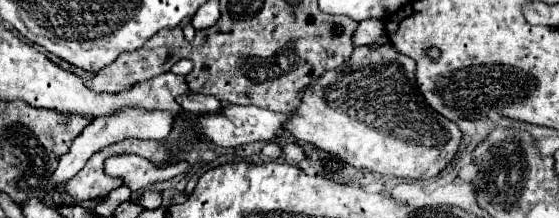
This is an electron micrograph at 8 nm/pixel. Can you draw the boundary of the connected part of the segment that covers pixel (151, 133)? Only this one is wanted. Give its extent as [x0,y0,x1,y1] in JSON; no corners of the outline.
[45,109,173,191]

